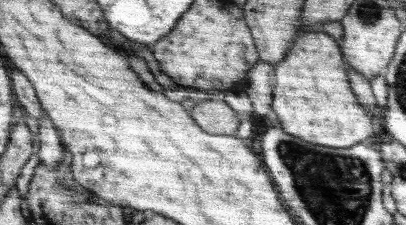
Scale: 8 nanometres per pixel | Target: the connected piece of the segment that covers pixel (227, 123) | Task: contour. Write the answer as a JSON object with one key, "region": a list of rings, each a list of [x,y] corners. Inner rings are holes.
{"region":[[[220,98],[219,101],[203,101],[190,111],[193,119],[206,131],[214,135],[237,133],[238,115]]]}

